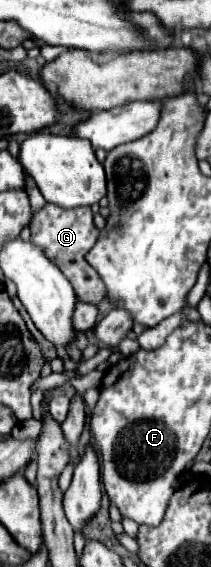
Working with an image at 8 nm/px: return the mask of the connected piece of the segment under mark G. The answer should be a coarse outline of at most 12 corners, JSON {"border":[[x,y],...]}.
{"border":[[46,204],[32,244],[64,272],[82,302],[106,288],[86,262],[98,228],[90,208]]}

